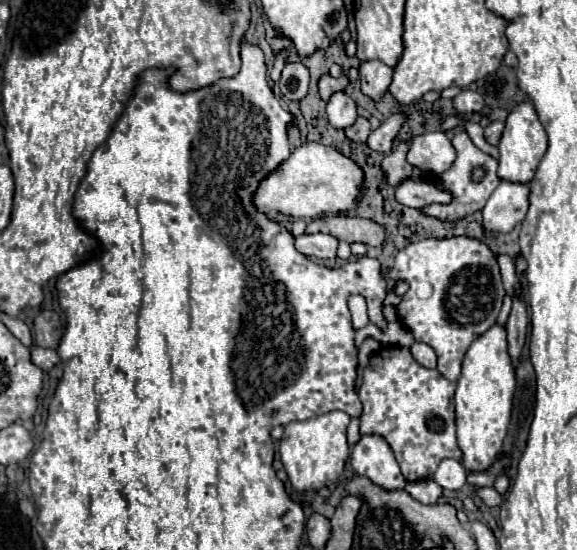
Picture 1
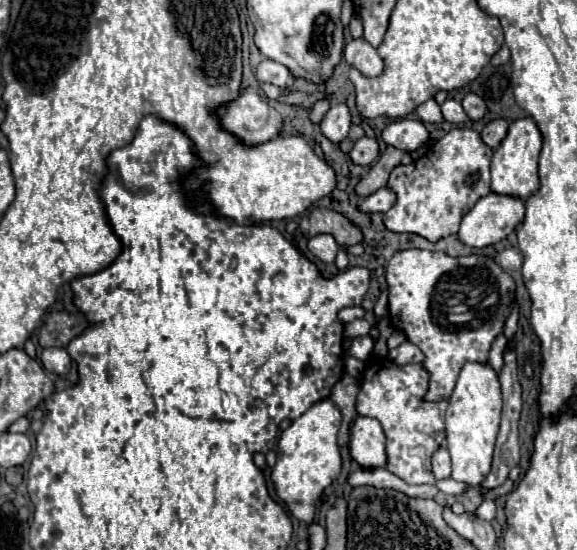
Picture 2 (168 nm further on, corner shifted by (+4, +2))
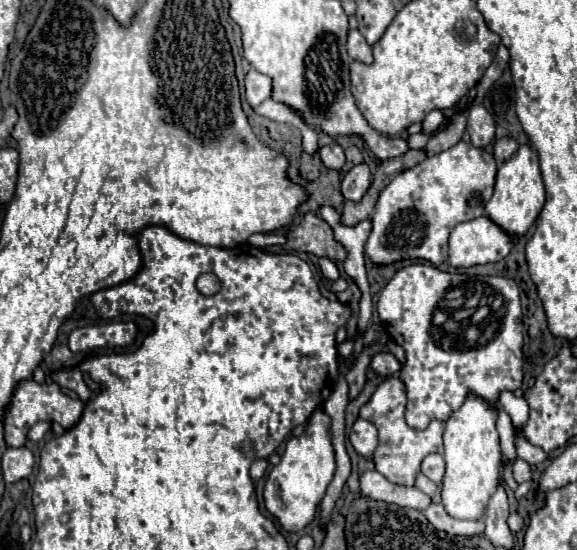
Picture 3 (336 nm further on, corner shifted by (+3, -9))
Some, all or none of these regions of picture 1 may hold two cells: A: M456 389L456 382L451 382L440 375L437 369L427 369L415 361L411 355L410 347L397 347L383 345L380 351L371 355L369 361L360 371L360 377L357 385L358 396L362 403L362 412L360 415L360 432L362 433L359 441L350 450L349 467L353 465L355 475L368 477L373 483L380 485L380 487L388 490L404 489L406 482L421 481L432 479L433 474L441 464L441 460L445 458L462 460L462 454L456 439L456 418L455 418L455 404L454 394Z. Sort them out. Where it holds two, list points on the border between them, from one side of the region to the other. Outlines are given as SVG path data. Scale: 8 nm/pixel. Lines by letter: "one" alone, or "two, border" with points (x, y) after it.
A: two, border (362, 434), (374, 432), (384, 438), (393, 451), (400, 473), (406, 481)

